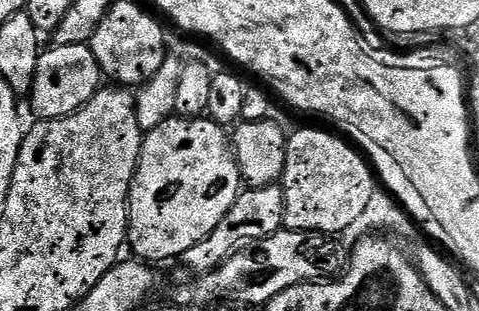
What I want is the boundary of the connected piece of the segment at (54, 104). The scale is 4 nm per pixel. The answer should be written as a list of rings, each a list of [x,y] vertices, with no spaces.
[[[88,44],[48,47],[48,51],[46,48],[39,56],[29,92],[31,107],[39,114],[40,120],[72,115],[81,110],[101,87],[101,72]]]

